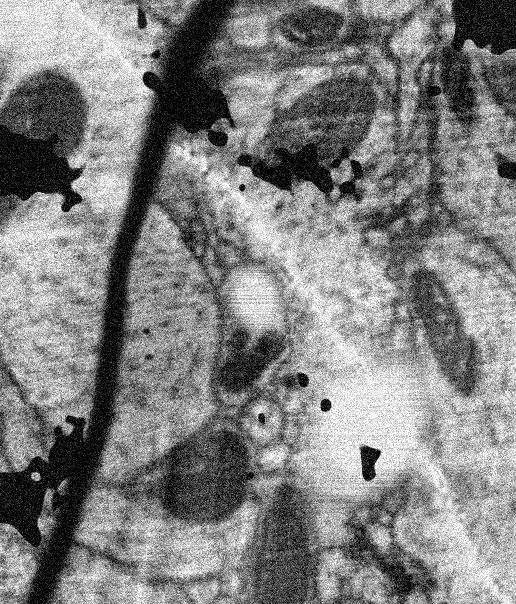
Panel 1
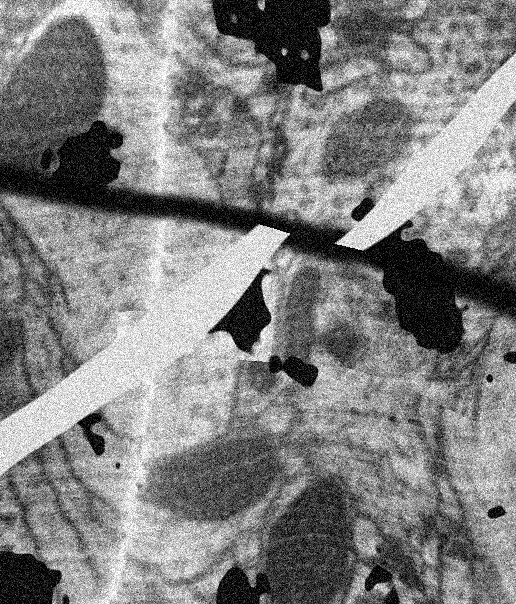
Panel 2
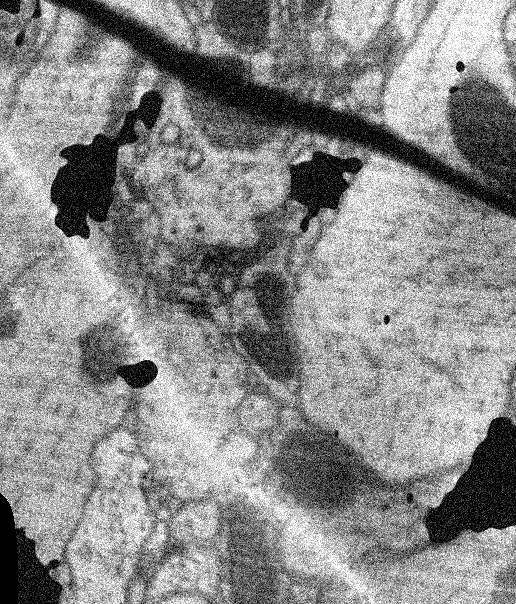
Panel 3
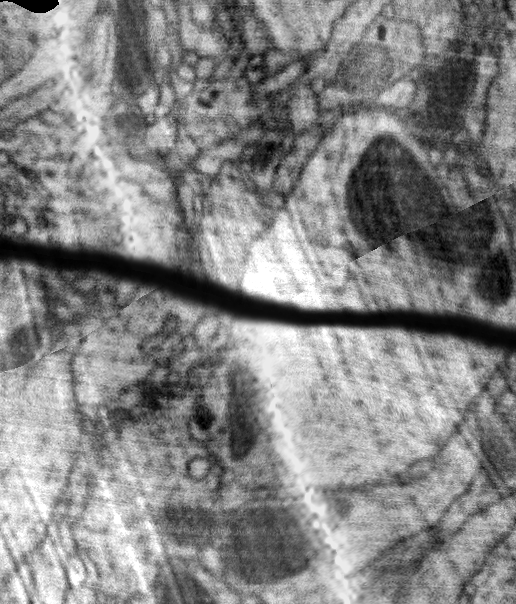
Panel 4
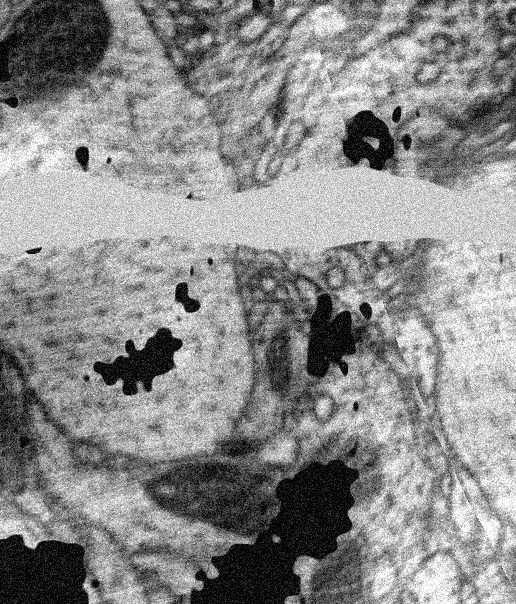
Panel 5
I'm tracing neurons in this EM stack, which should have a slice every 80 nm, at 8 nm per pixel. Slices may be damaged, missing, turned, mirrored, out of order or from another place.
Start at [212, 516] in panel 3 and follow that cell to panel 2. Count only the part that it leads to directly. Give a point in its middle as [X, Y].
[366, 536]

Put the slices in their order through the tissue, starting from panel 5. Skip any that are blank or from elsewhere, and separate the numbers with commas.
5, 4, 2, 1, 3

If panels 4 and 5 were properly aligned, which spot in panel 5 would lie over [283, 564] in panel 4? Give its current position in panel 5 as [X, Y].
[233, 521]

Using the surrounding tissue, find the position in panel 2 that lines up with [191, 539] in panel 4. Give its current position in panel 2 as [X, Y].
[308, 457]

